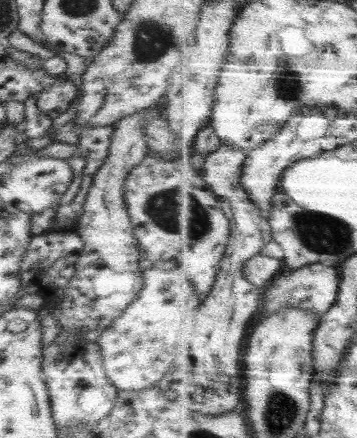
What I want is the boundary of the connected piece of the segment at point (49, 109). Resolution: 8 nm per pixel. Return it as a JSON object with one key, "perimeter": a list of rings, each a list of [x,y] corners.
{"perimeter":[[[68,78],[60,79],[59,83],[44,89],[38,94],[36,106],[41,113],[55,119],[61,113],[67,111],[77,93],[77,88]]]}

